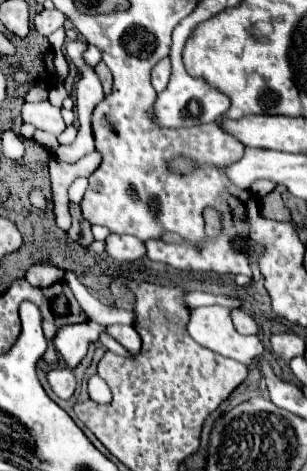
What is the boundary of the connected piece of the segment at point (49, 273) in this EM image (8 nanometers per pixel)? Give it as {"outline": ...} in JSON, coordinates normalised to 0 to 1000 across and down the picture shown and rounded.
{"outline":[[[130,561],[130,565],[104,565],[85,582],[85,594],[104,607],[150,611],[208,588],[208,575],[182,569],[182,565],[156,565],[156,561]]]}

